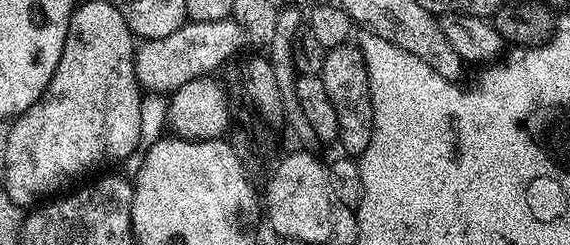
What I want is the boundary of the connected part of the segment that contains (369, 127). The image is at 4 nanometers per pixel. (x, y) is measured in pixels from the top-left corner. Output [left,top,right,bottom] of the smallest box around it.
[321,45,375,157]

